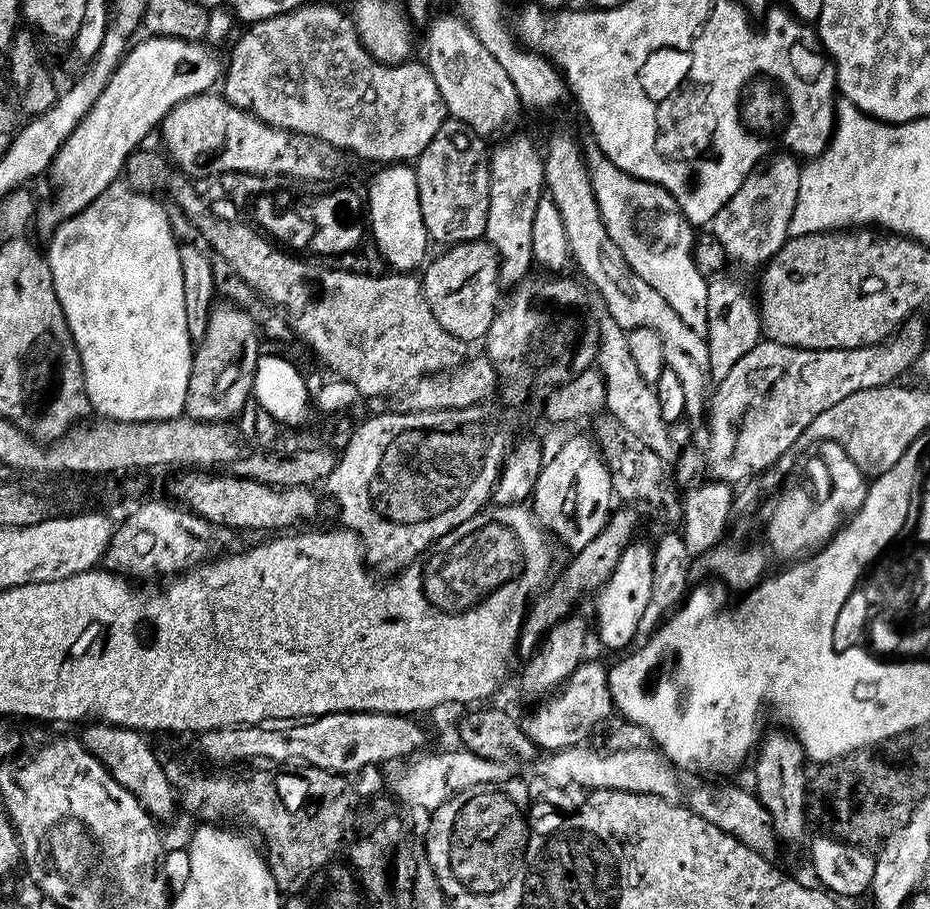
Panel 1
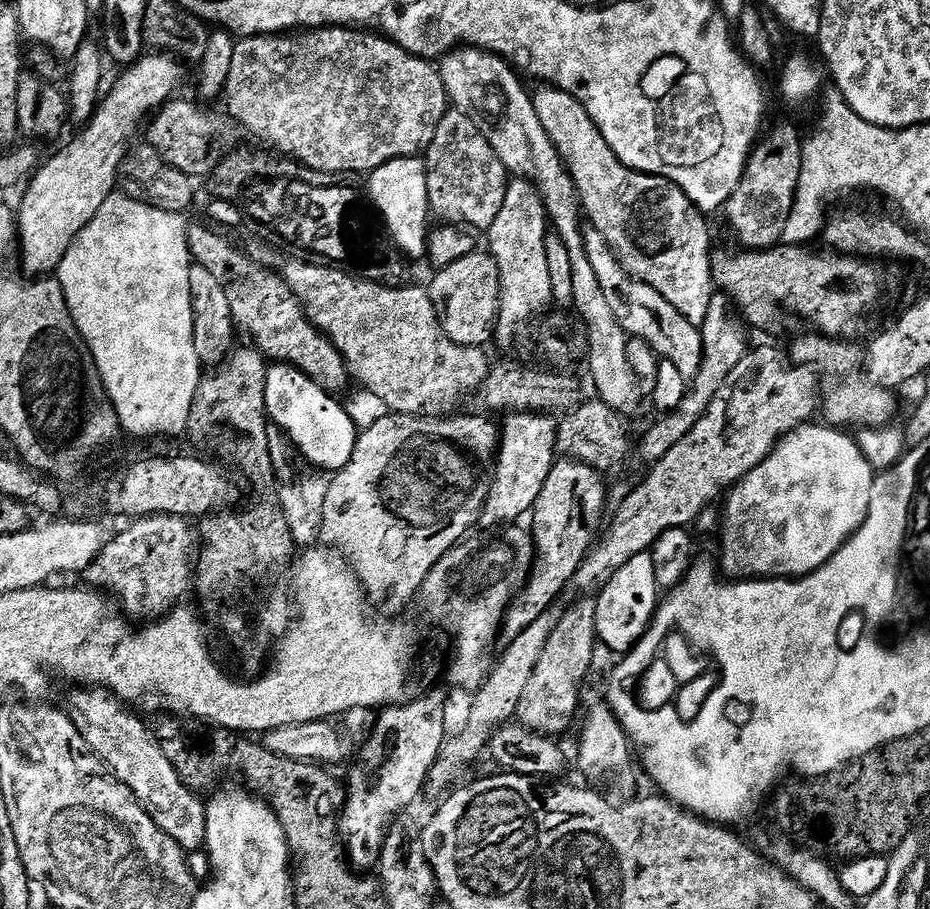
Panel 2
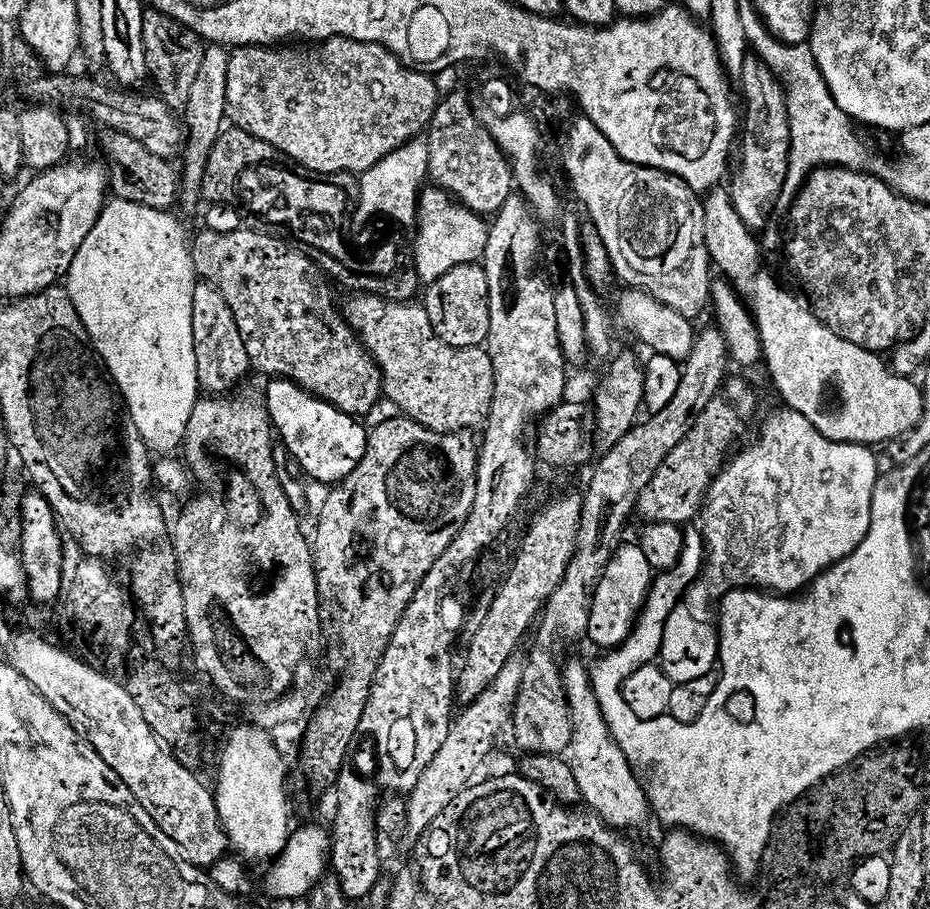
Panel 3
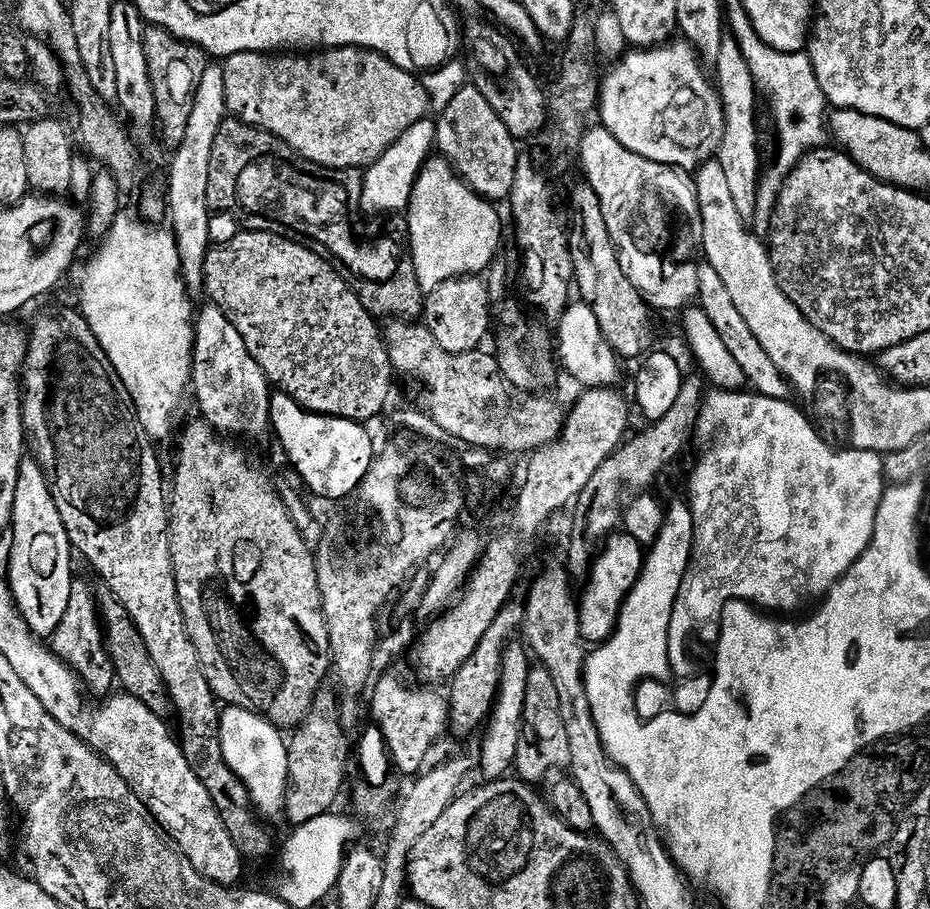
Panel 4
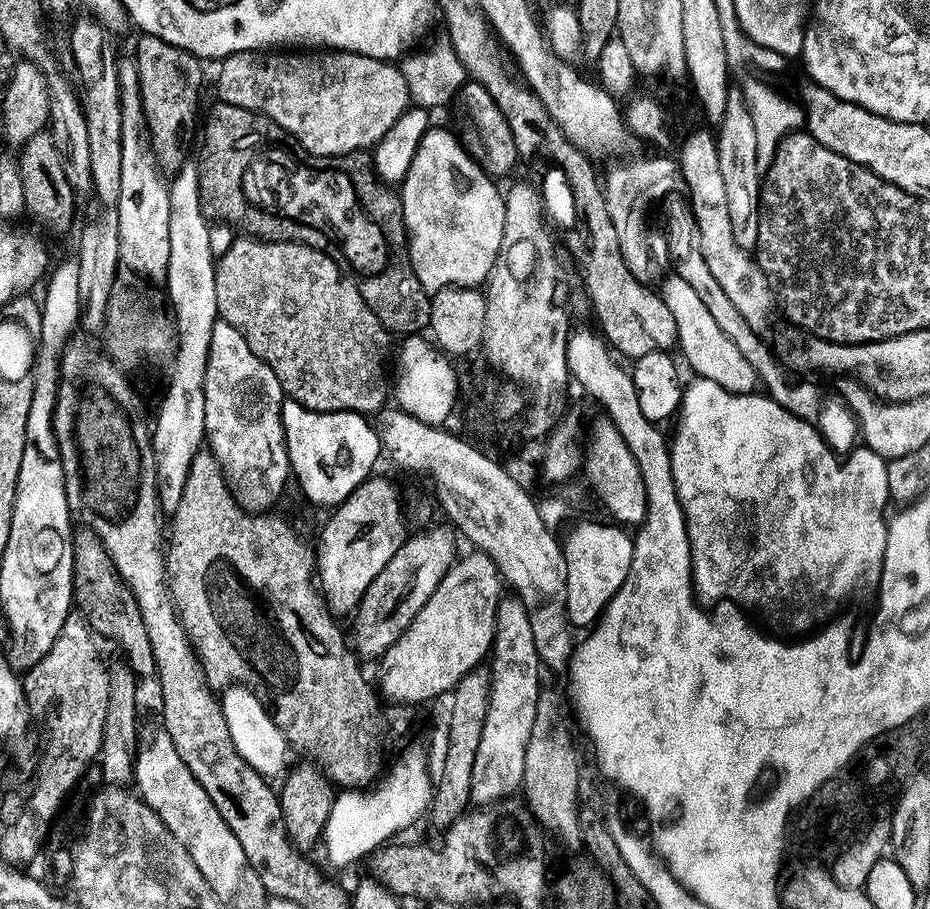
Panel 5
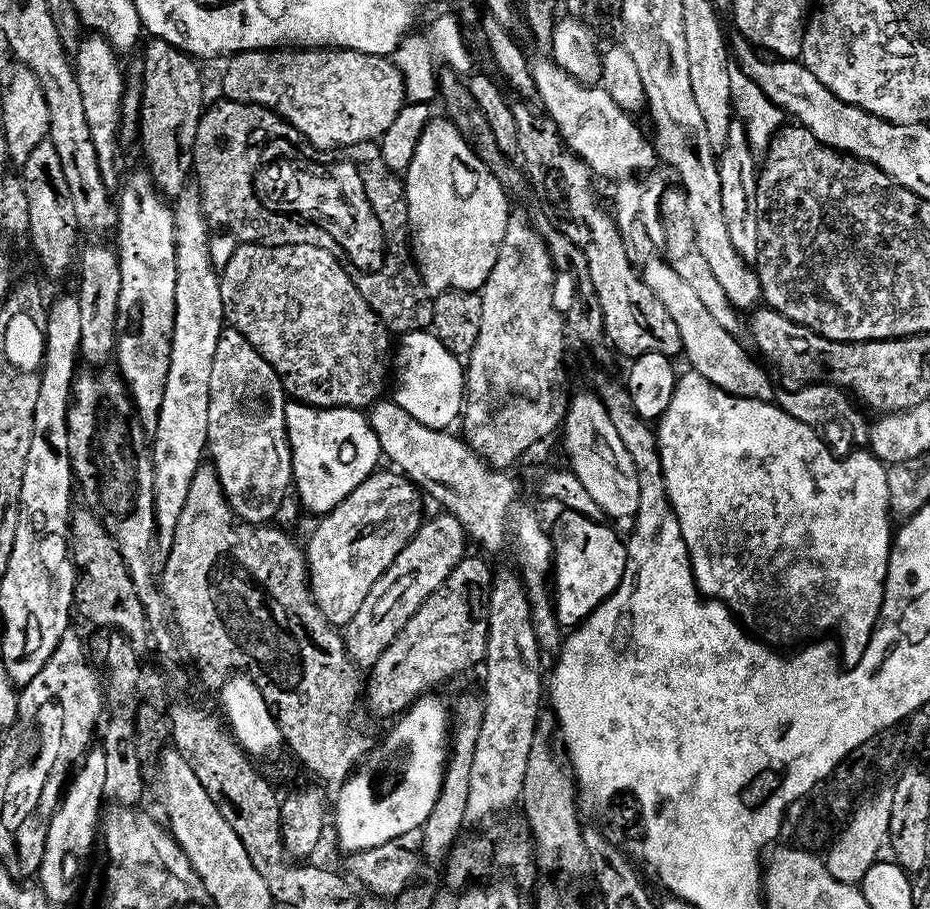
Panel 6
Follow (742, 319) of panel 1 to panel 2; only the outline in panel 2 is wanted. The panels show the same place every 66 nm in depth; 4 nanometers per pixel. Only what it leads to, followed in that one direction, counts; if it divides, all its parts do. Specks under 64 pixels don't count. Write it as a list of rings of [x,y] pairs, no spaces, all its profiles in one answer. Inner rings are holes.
[[[723,294],[713,295],[710,310],[706,313],[706,322],[699,325],[702,338],[701,365],[695,377],[690,380],[690,387],[677,408],[672,412],[661,415],[656,425],[640,440],[640,456],[648,466],[658,463],[668,450],[673,449],[686,434],[693,430],[694,424],[704,414],[710,402],[714,402],[714,394],[722,390],[722,382],[730,378],[730,370],[742,362],[745,352],[749,351],[750,344],[744,341],[744,328],[741,317],[734,311],[734,305]]]

